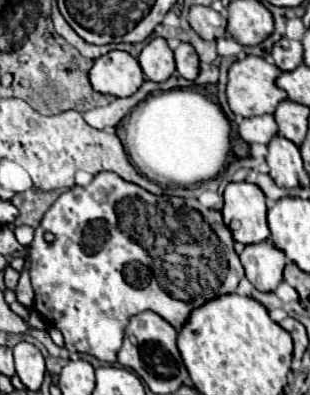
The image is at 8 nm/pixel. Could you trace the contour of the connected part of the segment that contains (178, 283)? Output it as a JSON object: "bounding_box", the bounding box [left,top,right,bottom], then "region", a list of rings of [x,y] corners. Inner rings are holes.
{"bounding_box":[29,171,245,363],"region":[[[111,171],[97,173],[95,179],[87,187],[75,185],[69,191],[65,191],[63,195],[59,195],[59,199],[45,213],[41,225],[35,229],[35,239],[33,239],[33,243],[30,244],[29,248],[29,275],[35,293],[33,308],[39,312],[41,317],[45,317],[49,321],[51,321],[51,315],[53,315],[53,325],[63,333],[67,349],[75,349],[77,353],[93,355],[93,357],[97,357],[99,361],[105,361],[105,363],[115,363],[117,361],[117,351],[121,347],[121,341],[123,341],[123,335],[125,335],[125,327],[127,327],[127,323],[129,323],[129,319],[133,315],[151,309],[157,315],[161,315],[165,321],[169,321],[177,331],[181,331],[181,327],[185,325],[185,321],[189,319],[189,313],[193,309],[205,305],[207,301],[211,301],[215,297],[233,293],[237,289],[239,281],[245,277],[241,261],[239,261],[239,255],[233,249],[231,231],[223,225],[221,213],[205,213],[205,217],[203,217],[203,213],[199,213],[199,211],[193,209],[193,199],[151,195],[143,187],[139,187],[135,183],[129,183],[129,181],[121,179],[117,173],[111,173]],[[47,231],[55,235],[53,243],[47,243],[43,239],[43,233],[47,233]]]}

